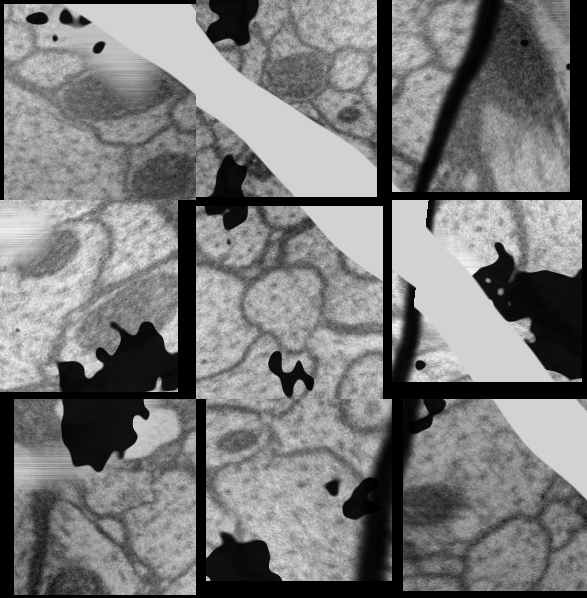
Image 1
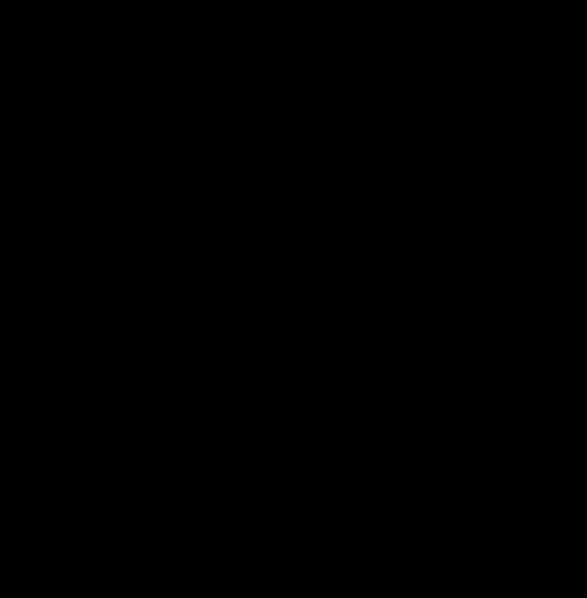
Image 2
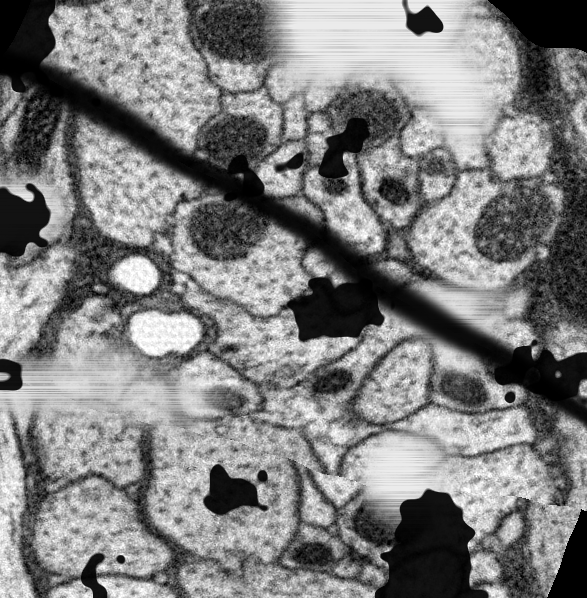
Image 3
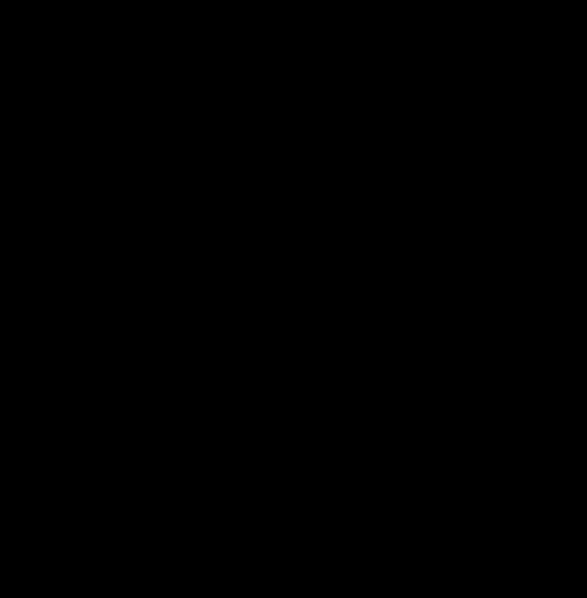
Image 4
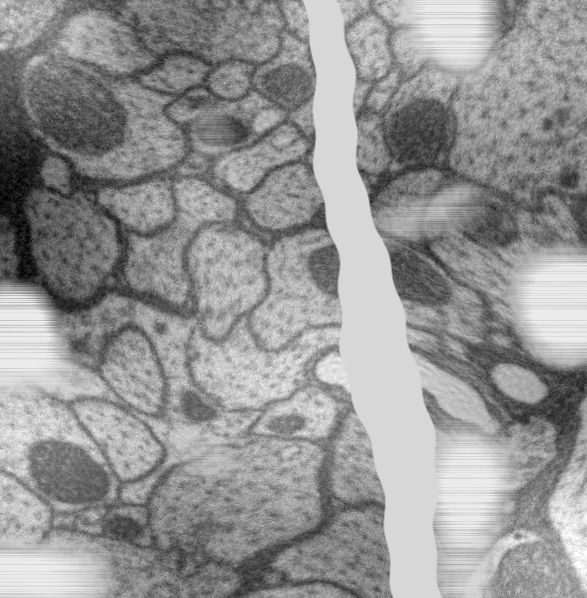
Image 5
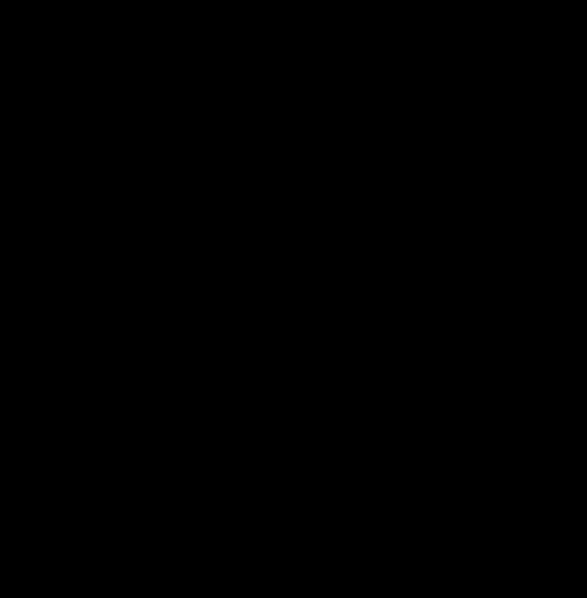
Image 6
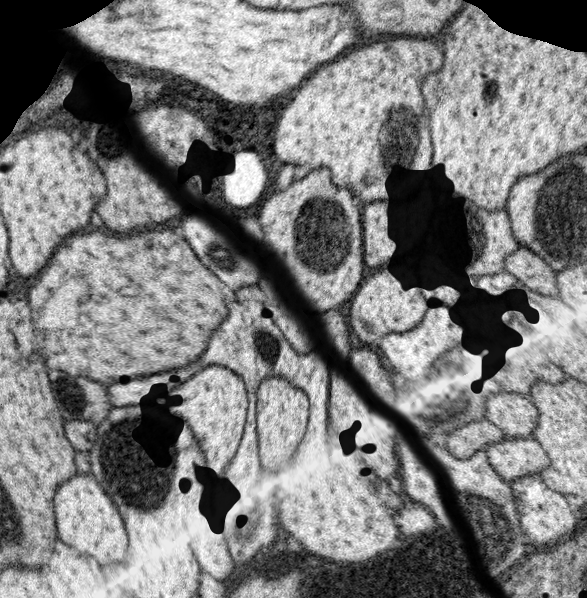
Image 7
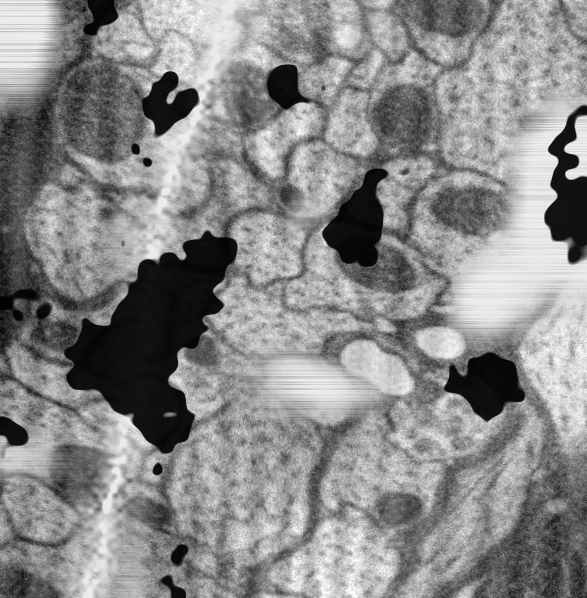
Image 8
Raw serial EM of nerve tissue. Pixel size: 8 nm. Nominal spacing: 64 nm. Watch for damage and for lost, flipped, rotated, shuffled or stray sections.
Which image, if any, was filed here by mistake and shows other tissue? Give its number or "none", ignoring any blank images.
none

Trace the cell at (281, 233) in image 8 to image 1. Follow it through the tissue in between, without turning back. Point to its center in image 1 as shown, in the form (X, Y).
(289, 300)

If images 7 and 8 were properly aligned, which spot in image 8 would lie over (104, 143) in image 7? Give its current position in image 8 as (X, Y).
(400, 520)

